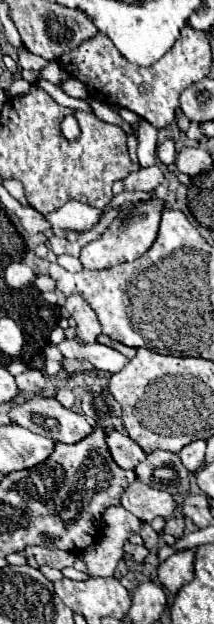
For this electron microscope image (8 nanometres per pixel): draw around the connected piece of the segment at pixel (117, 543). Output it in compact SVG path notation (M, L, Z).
M122 505L108 507L102 515L104 538L80 553L90 577L110 577L122 559L124 541L142 529L142 521L128 513Z

